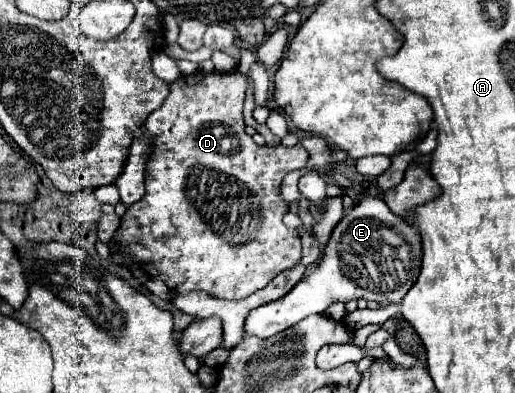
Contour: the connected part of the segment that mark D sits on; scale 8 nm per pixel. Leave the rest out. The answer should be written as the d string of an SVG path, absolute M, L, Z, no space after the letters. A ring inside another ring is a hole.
M237 70L227 74L197 72L171 84L171 92L163 106L149 114L143 126L155 140L155 150L147 162L147 192L141 202L127 208L111 240L111 254L117 258L115 264L139 264L151 278L163 280L175 294L201 290L213 298L241 300L265 288L279 272L301 260L301 238L295 230L291 238L289 228L283 224L289 204L281 198L279 188L287 172L307 164L309 152L301 144L291 148L283 144L257 146L245 132L245 90L247 78Z

